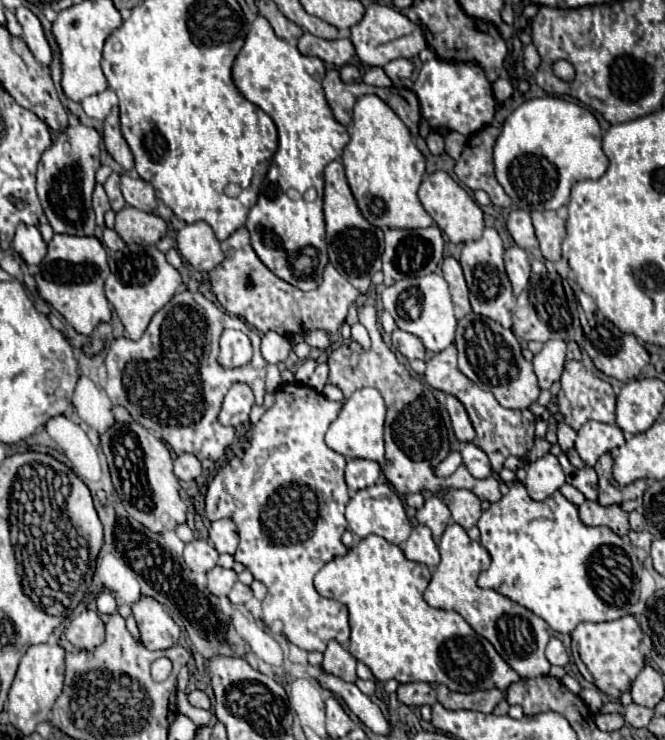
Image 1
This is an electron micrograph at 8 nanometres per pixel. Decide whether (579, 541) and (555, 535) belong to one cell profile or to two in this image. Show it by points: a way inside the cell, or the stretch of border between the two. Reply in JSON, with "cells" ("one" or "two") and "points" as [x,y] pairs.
{"cells":"one","points":[[564,535]]}

